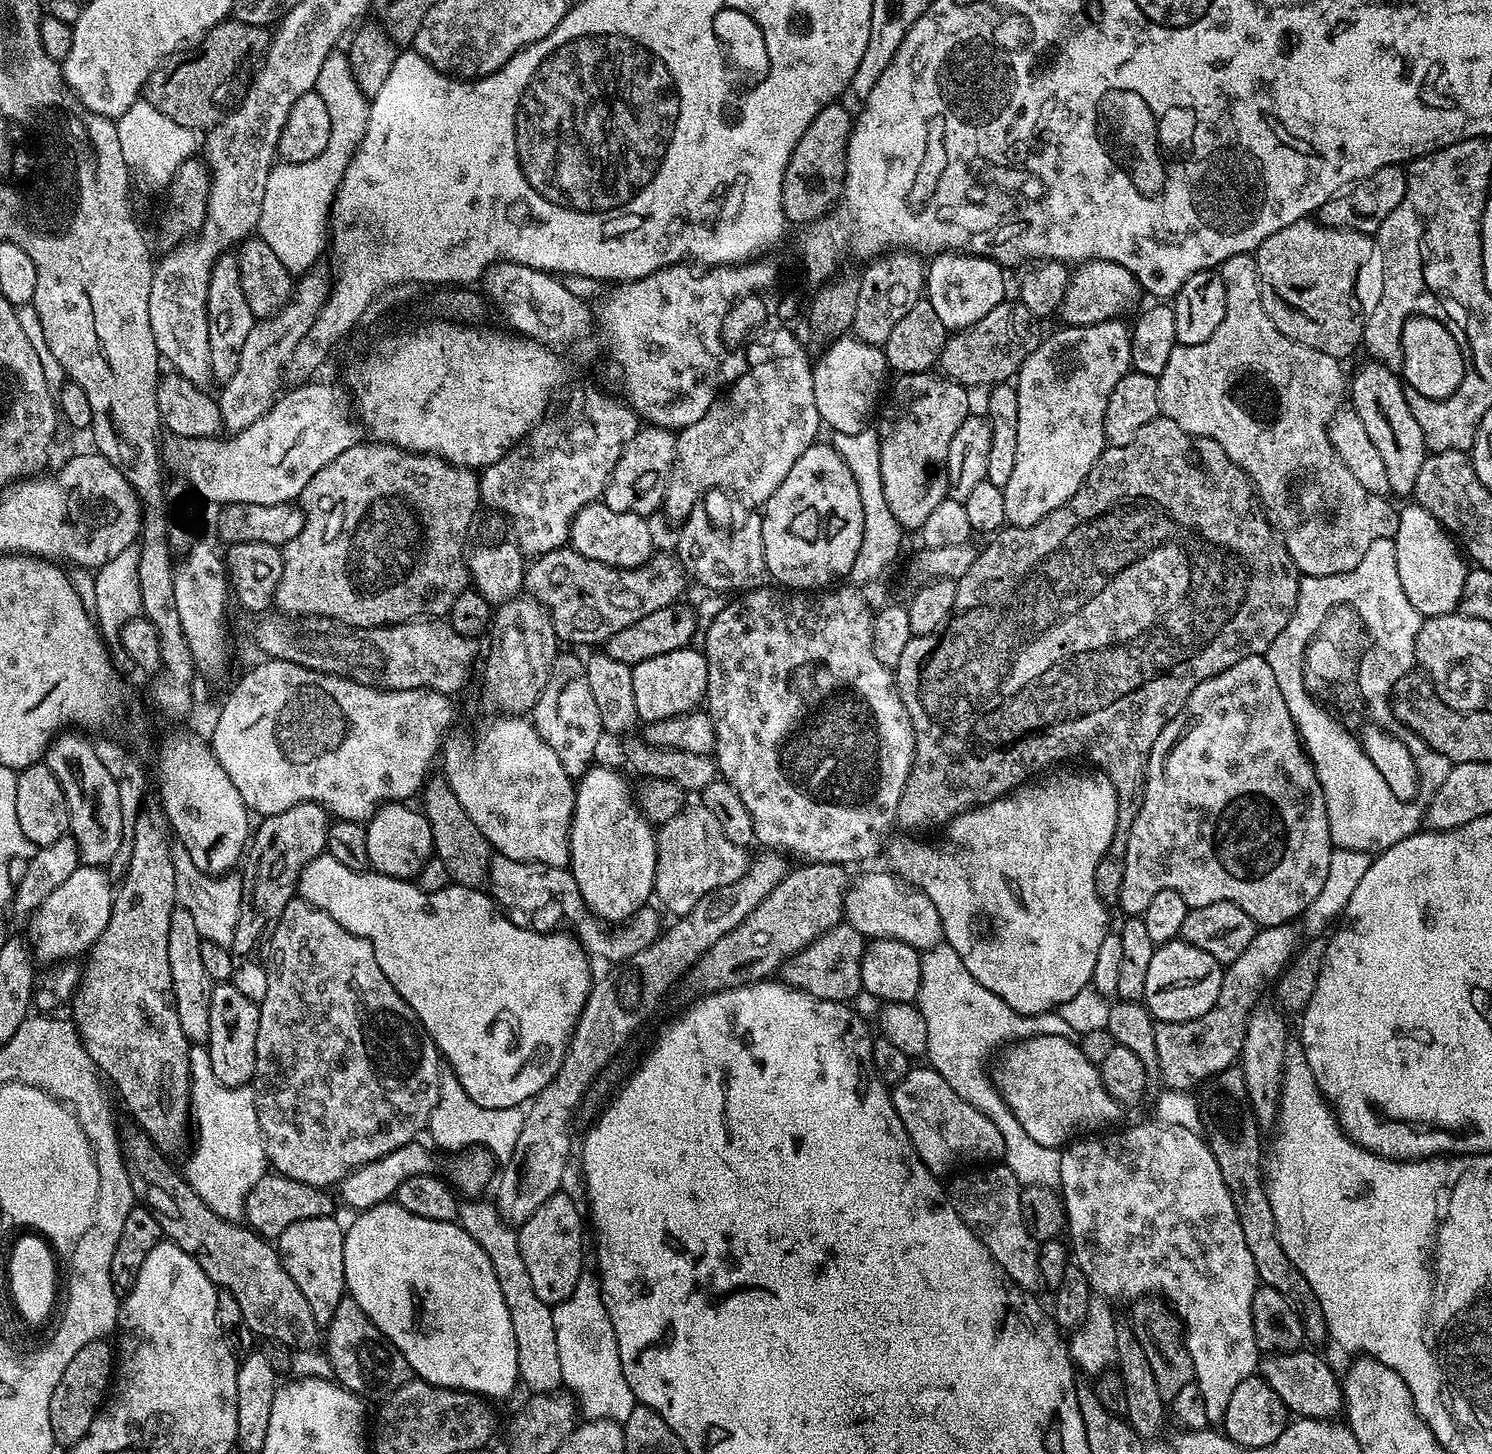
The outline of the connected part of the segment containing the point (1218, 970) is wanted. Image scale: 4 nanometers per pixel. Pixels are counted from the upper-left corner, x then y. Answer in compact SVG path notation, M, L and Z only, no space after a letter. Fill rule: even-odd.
M1179 938L1169 940L1159 945L1154 958L1150 958L1142 1003L1152 1019L1161 1024L1181 1024L1202 1018L1212 1009L1214 1002L1218 1002L1224 970L1225 965L1206 954L1206 950L1198 950L1198 946L1190 946Z

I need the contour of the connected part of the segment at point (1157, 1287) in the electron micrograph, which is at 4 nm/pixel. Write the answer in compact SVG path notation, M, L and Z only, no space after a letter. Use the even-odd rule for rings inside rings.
M1136 1124L1125 1132L1096 1134L1091 1138L1077 1138L1060 1153L1060 1186L1059 1193L1064 1198L1064 1213L1068 1215L1066 1236L1070 1241L1070 1252L1075 1264L1086 1274L1090 1286L1105 1298L1125 1296L1128 1302L1135 1302L1145 1294L1159 1294L1176 1313L1181 1325L1184 1345L1190 1354L1190 1362L1194 1366L1194 1382L1198 1390L1202 1390L1202 1399L1206 1402L1206 1418L1209 1425L1216 1426L1223 1421L1226 1405L1230 1403L1235 1388L1246 1378L1250 1378L1258 1368L1262 1353L1256 1347L1254 1338L1254 1294L1258 1287L1256 1263L1246 1246L1246 1237L1242 1235L1242 1222L1238 1222L1236 1207L1232 1201L1226 1182L1222 1182L1222 1170L1218 1170L1218 1162L1208 1149L1208 1141L1200 1132L1191 1132L1182 1126L1173 1124Z

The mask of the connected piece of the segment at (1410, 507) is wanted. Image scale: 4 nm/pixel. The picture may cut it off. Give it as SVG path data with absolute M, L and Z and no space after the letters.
M1408 503L1399 509L1398 530L1394 537L1398 578L1402 582L1402 590L1406 590L1406 598L1410 598L1410 606L1414 606L1422 618L1445 616L1459 609L1469 565L1457 541L1444 531L1438 518L1420 504Z

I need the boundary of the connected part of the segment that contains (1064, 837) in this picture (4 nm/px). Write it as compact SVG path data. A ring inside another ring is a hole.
M1096 770L1088 771L1092 772L1084 772L1081 776L1076 772L1053 771L1048 774L1053 776L1045 775L1039 782L1025 782L1019 788L1013 788L1007 796L1001 796L999 800L992 800L989 804L981 804L971 808L969 812L958 814L946 825L948 844L903 844L902 841L896 840L893 844L891 841L886 848L889 864L887 867L903 883L919 888L926 894L926 898L930 898L930 902L934 902L942 922L944 940L956 951L958 958L962 958L966 970L970 970L970 974L974 974L974 978L978 978L978 982L982 982L986 990L998 994L998 998L1002 998L1006 1006L1010 1006L1023 1016L1051 1012L1057 1006L1069 1002L1070 998L1074 998L1083 987L1091 985L1094 962L1098 959L1102 938L1110 934L1109 909L1100 901L1094 890L1094 870L1098 870L1098 862L1102 862L1102 854L1106 854L1114 838L1116 795L1110 778L1106 778Z

